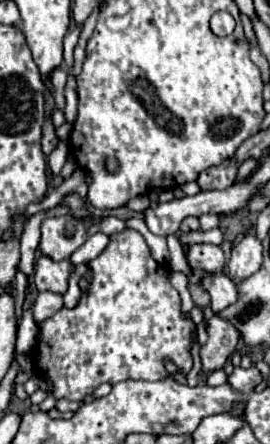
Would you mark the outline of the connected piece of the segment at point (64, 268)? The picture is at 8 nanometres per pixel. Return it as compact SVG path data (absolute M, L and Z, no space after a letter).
M41 255L35 261L35 271L33 271L33 281L37 291L55 291L55 293L65 293L67 291L67 279L69 273L73 271L73 265L65 261L51 261L51 257Z

